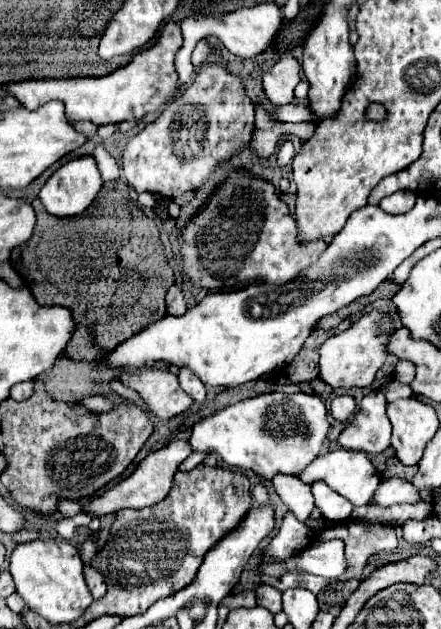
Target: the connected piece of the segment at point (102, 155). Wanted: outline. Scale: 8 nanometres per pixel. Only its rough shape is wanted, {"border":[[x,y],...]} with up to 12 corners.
{"border":[[96,146],[94,160],[104,180],[120,178],[117,161],[104,146]]}

